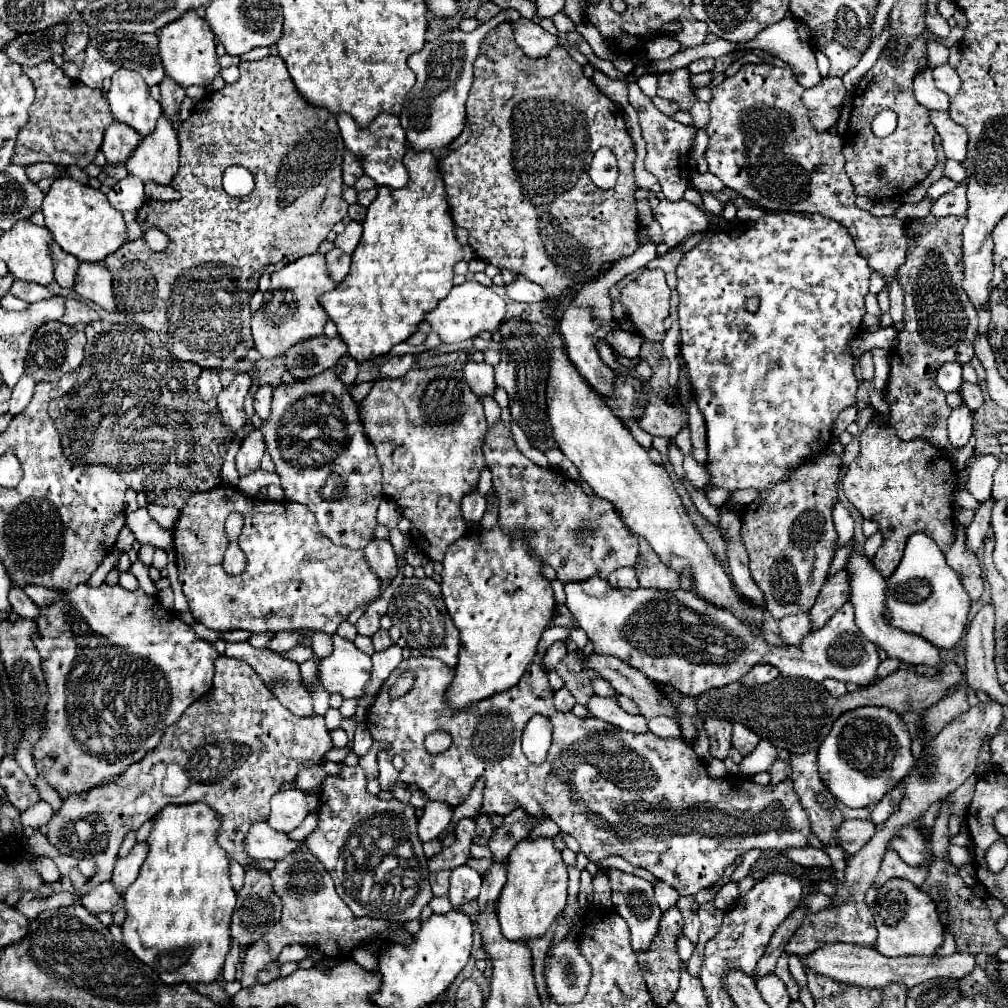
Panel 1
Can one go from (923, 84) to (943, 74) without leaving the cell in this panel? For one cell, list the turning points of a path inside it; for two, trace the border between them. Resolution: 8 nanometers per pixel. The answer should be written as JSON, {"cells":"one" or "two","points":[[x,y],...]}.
{"cells":"two","points":[[931,67],[936,87],[951,98]]}

